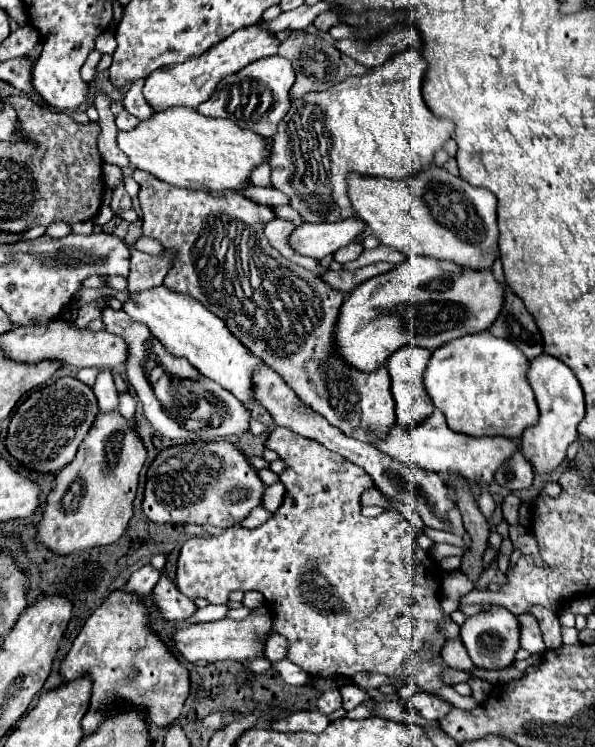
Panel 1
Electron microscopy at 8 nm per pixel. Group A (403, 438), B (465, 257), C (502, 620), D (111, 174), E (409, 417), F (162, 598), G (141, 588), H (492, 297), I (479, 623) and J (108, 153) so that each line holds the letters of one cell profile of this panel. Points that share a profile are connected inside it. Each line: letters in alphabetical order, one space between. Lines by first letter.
A
B
C I
D
E
F
G
H
J

